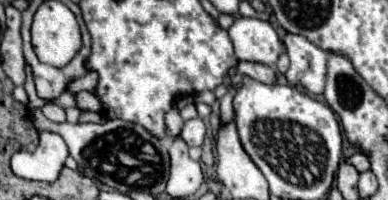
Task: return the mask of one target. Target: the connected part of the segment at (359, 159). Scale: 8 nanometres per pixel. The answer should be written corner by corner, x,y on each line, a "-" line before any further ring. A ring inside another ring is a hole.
356,151
354,155
350,155
348,161
350,161
350,163
356,167
356,171
360,171
360,173
370,169
370,161
368,161
368,157
366,157
362,151

